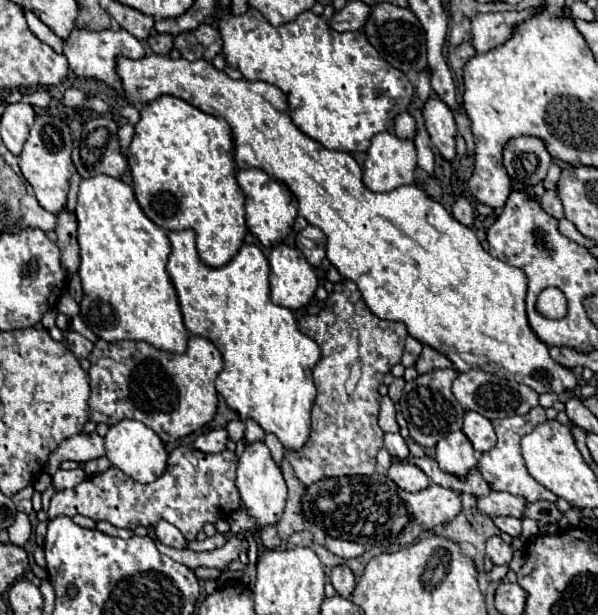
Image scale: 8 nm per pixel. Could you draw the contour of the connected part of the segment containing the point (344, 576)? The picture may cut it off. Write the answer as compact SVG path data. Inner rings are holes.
M336 566L330 574L330 582L336 588L336 592L344 598L350 598L354 586L356 586L356 578L350 570L350 566Z

